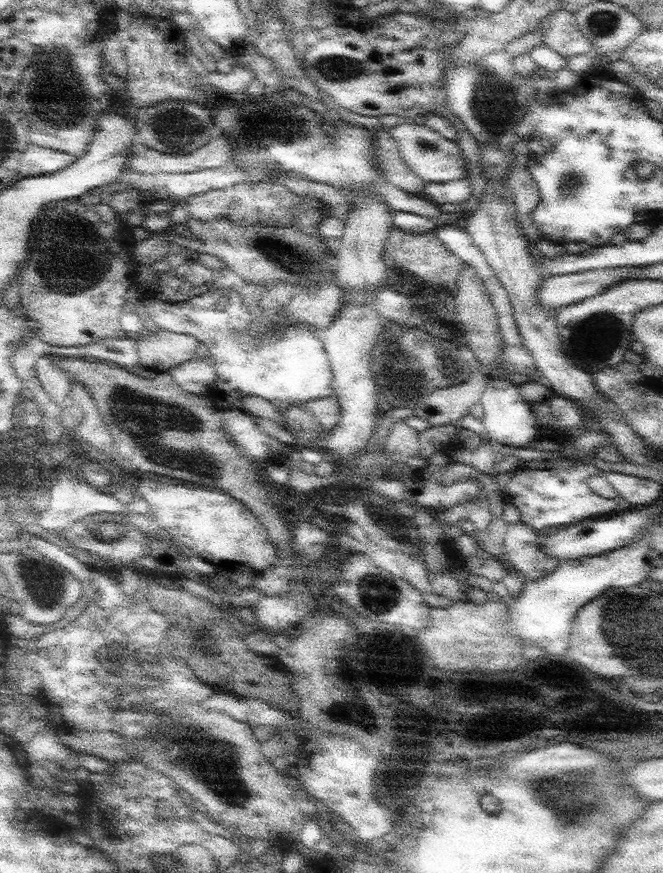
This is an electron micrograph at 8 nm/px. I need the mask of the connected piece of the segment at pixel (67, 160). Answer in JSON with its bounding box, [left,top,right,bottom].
[19,144,76,178]

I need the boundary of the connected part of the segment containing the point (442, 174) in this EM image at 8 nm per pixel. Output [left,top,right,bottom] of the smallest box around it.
[389,122,467,182]

